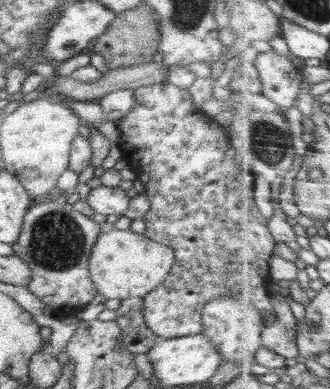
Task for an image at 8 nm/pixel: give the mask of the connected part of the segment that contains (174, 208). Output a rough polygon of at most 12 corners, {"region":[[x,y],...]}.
{"region":[[168,81],[116,122],[149,174],[143,235],[174,250],[143,298],[164,339],[220,296],[279,315],[278,242],[242,128]]}

